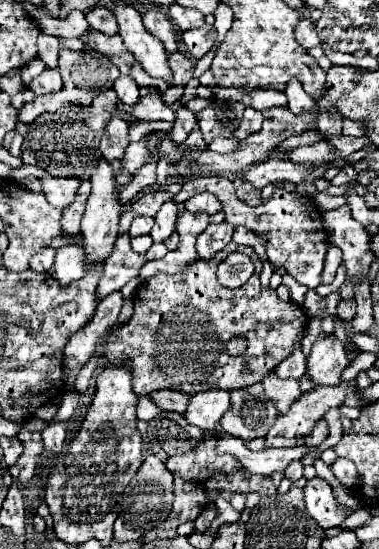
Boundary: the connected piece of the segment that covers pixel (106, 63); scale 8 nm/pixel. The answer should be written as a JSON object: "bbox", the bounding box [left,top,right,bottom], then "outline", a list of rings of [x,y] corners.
{"bbox":[17,49,119,123],"outline":[[[61,49],[61,53],[59,53],[59,71],[61,71],[63,83],[65,83],[63,89],[59,89],[59,91],[55,91],[51,95],[39,95],[31,103],[25,103],[19,109],[17,121],[31,123],[31,121],[35,121],[45,111],[57,111],[57,109],[71,107],[71,105],[91,105],[91,101],[101,91],[113,87],[115,79],[119,77],[119,69],[111,63],[111,59],[107,59],[107,55],[103,55],[99,51],[71,51],[71,49]]]}

